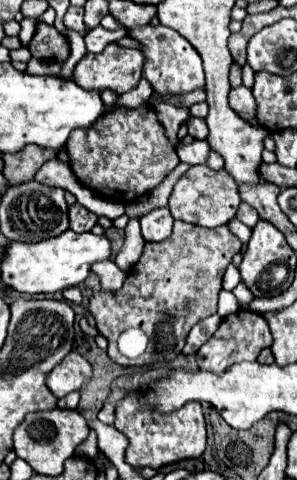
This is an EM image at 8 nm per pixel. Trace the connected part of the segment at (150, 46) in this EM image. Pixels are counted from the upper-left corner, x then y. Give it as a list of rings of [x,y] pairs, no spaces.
[[[144,26],[144,28],[132,28],[128,30],[128,36],[136,38],[144,46],[144,78],[154,86],[154,92],[170,92],[170,94],[188,94],[196,88],[204,88],[204,72],[202,72],[202,60],[198,52],[192,48],[192,44],[182,38],[176,30],[168,26]]]

